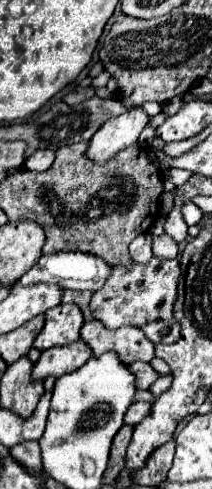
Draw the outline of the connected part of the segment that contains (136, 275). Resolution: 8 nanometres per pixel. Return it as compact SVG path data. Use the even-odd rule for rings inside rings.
M155 256L147 264L133 264L131 268L113 266L107 284L93 294L91 310L105 328L135 326L141 328L153 344L173 344L177 342L181 330L173 316L179 276L179 260L161 260Z

